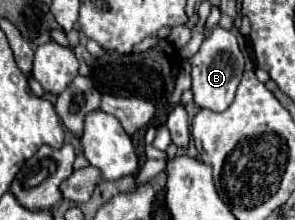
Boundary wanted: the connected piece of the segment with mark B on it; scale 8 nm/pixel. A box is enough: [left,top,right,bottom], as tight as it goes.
[189,26,245,112]

